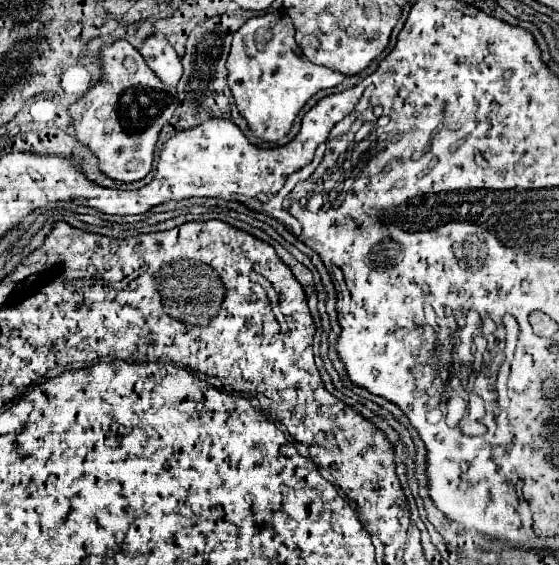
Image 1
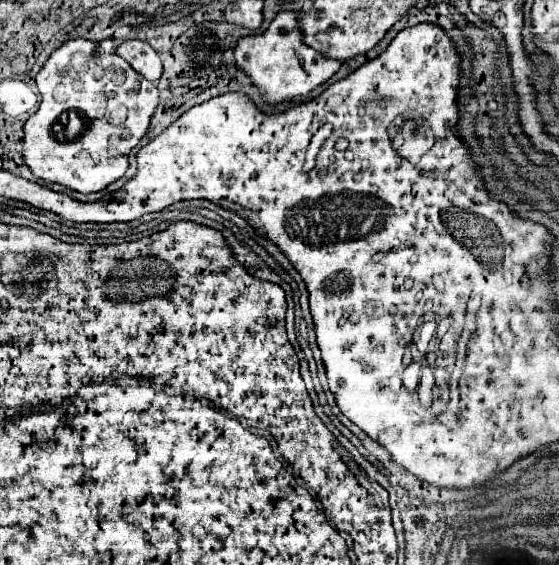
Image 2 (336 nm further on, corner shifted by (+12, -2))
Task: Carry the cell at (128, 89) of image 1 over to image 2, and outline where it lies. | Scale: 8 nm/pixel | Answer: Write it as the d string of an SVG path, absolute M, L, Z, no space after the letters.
M84 38L68 40L56 48L42 70L36 74L36 86L42 94L42 102L40 108L26 120L22 140L24 164L32 170L32 174L46 182L56 182L84 194L100 192L108 184L122 178L128 164L110 164L110 160L128 156L146 134L150 118L158 106L156 86L138 72L130 70L128 62L116 54L100 52L96 42Z

